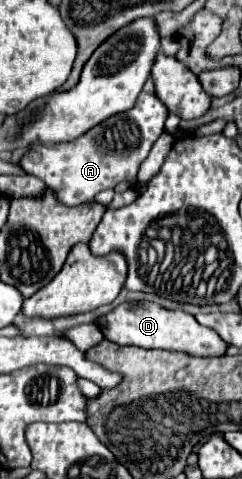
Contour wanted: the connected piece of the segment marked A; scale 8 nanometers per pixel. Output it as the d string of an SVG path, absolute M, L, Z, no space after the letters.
M142 92L134 108L104 120L104 124L90 128L84 132L84 136L78 136L72 142L32 146L30 152L22 156L20 166L26 170L26 174L44 180L44 184L54 192L56 200L66 206L78 206L90 202L98 192L114 188L120 182L138 182L138 168L148 156L152 144L164 132L166 118L166 106L154 94Z

